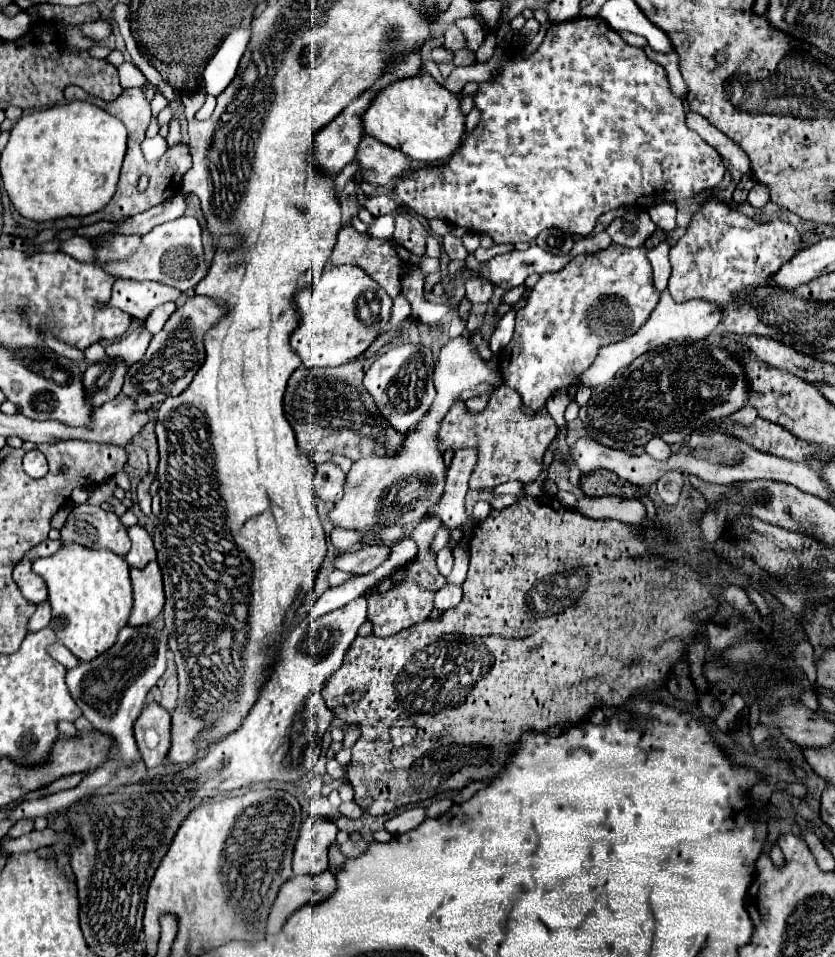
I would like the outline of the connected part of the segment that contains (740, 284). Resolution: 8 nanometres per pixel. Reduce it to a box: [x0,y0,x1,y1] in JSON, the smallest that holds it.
[668,201,800,305]

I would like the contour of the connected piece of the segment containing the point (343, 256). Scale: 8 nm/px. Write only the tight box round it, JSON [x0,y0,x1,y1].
[332,225,404,299]

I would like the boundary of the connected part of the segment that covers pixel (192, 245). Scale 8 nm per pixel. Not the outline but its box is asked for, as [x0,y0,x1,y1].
[106,217,206,291]

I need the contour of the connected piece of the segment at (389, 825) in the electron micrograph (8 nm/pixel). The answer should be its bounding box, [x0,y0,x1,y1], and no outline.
[384,809,426,835]

